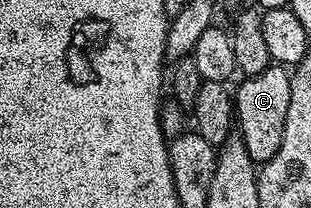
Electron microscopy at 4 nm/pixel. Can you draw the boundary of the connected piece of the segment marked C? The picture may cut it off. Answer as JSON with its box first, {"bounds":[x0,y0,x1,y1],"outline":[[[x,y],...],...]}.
{"bounds":[233,63,291,163],"outline":[[[272,63],[265,71],[252,77],[243,77],[240,82],[239,90],[236,88],[233,93],[237,133],[242,138],[252,161],[262,163],[277,155],[277,147],[281,147],[281,135],[285,135],[285,115],[289,115],[291,73],[284,66]]]}

